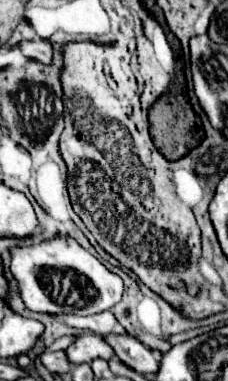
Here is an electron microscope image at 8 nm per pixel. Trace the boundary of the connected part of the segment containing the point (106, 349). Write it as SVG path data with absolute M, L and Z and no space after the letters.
M88 333L88 335L78 337L78 339L66 349L66 353L68 353L70 363L74 363L74 365L90 363L90 361L94 361L96 357L106 359L106 361L110 361L110 359L114 357L114 349L106 343L104 335L96 335L96 333Z

